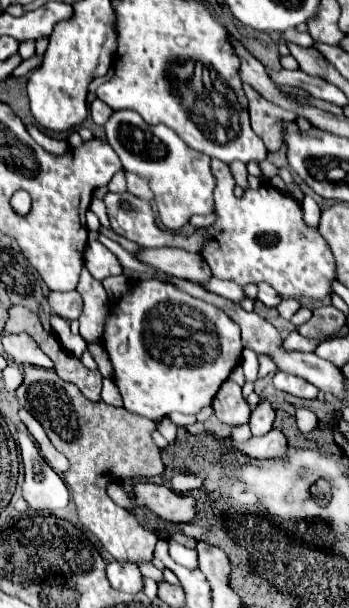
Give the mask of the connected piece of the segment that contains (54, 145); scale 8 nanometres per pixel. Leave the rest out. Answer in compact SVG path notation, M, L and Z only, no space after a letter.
M30 125L28 127L28 133L32 135L32 139L38 143L38 145L42 145L48 153L52 153L52 155L64 155L68 149L70 149L70 145L68 145L68 141L60 141L60 139L52 139L50 135L46 135L46 133L42 133L38 127L34 127L34 125Z

